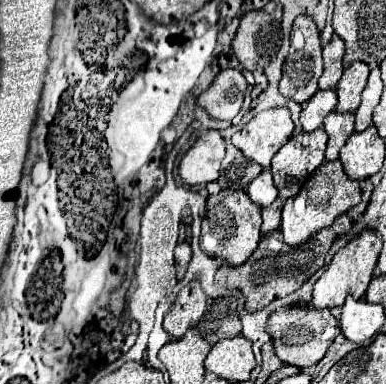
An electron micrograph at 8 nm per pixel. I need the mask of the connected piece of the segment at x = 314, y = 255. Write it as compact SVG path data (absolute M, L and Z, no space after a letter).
M343 214L333 221L333 225L317 231L317 235L313 235L313 239L309 239L309 241L297 245L297 247L289 247L281 239L281 231L275 229L273 233L261 237L261 243L259 243L257 251L247 259L247 263L239 265L239 267L223 265L217 271L215 281L217 281L217 285L227 283L229 287L237 287L239 291L243 291L245 297L247 297L247 311L263 309L273 299L281 299L281 297L287 297L289 293L297 291L315 271L319 271L323 267L323 263L325 263L325 255L327 255L331 243L337 237L348 233L352 226L352 220L347 217L347 214Z

